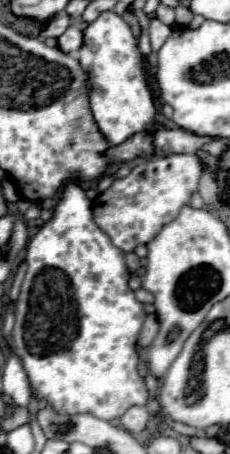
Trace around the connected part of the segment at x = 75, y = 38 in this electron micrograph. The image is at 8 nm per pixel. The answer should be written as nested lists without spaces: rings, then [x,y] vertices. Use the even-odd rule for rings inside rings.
[[[80,23],[70,25],[70,29],[66,29],[66,33],[58,37],[60,49],[66,53],[78,51],[82,47],[82,33],[84,33],[84,25],[80,25]]]

